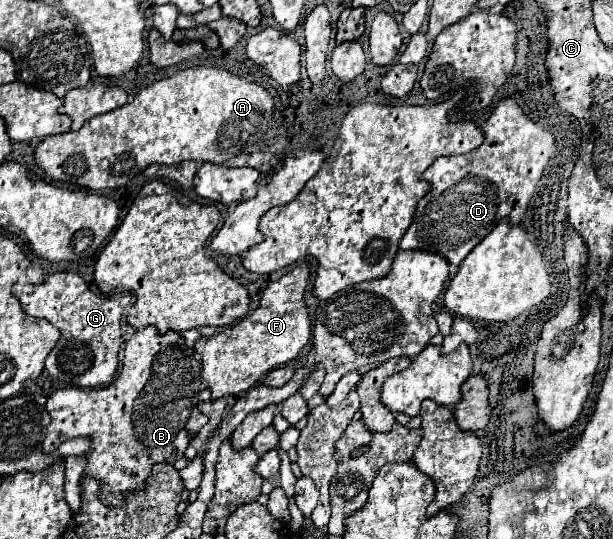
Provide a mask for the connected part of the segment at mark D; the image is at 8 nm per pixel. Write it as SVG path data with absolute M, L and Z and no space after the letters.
M512 98L496 106L482 132L484 142L478 150L464 156L436 158L422 174L430 182L430 190L418 202L412 224L402 236L400 250L442 254L452 266L458 266L500 220L506 218L510 224L522 220L544 166L556 150L554 136L532 122Z

